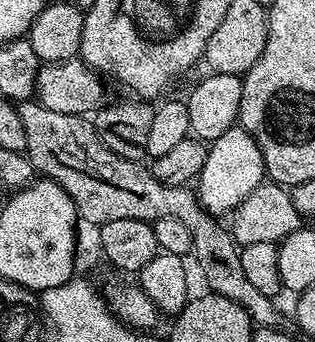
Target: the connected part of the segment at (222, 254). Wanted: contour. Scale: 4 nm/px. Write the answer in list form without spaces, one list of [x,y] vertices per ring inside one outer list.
[[[37,100],[18,103],[21,124],[25,132],[27,149],[32,166],[44,179],[56,182],[73,200],[75,213],[80,219],[94,224],[109,220],[141,220],[151,222],[155,218],[176,218],[191,233],[191,250],[195,262],[207,281],[206,289],[220,294],[245,308],[255,326],[279,326],[281,315],[276,303],[257,292],[241,272],[240,247],[216,215],[203,209],[194,189],[187,186],[161,184],[151,175],[146,165],[117,156],[97,136],[94,121],[81,114],[49,112]]]

